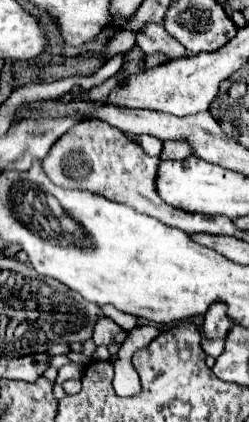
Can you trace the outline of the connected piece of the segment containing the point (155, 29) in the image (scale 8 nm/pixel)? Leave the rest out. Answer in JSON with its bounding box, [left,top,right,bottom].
[136,24,186,60]

